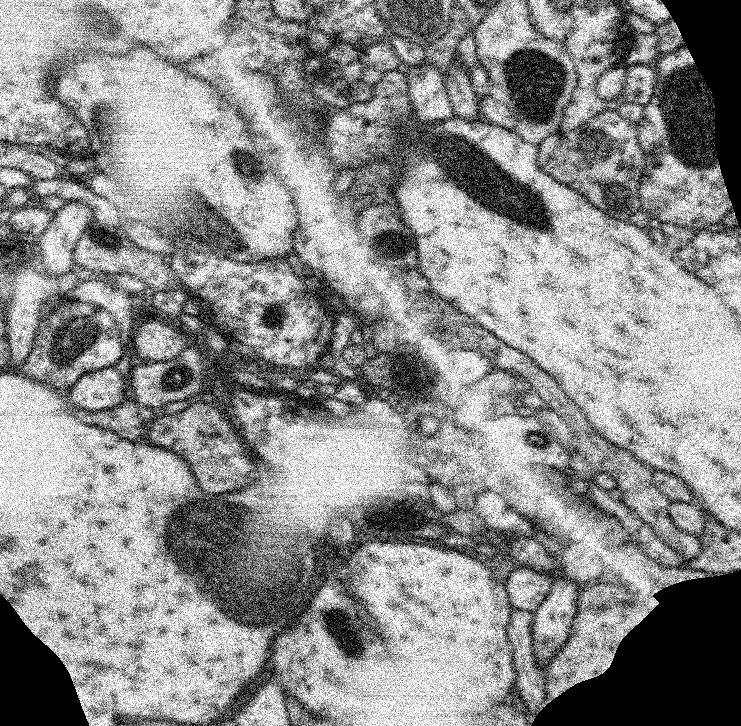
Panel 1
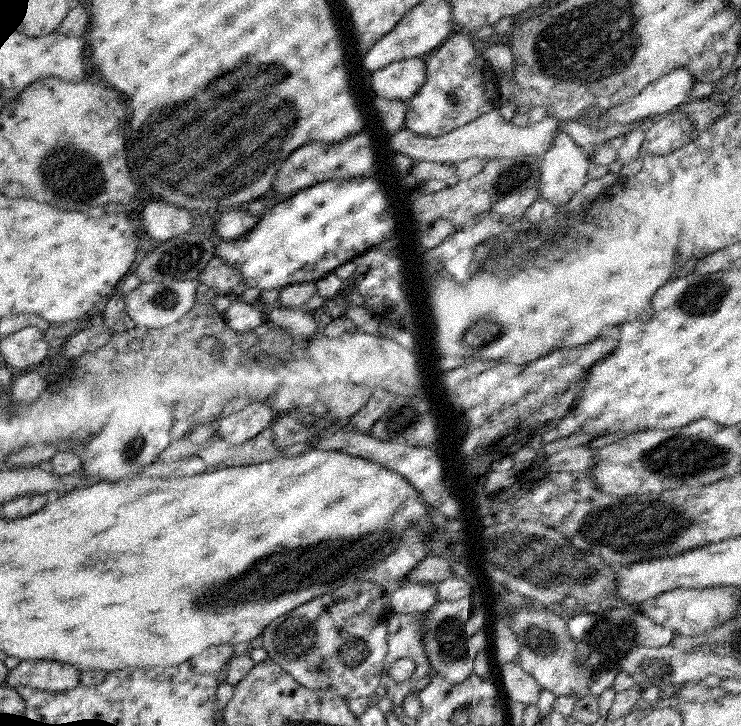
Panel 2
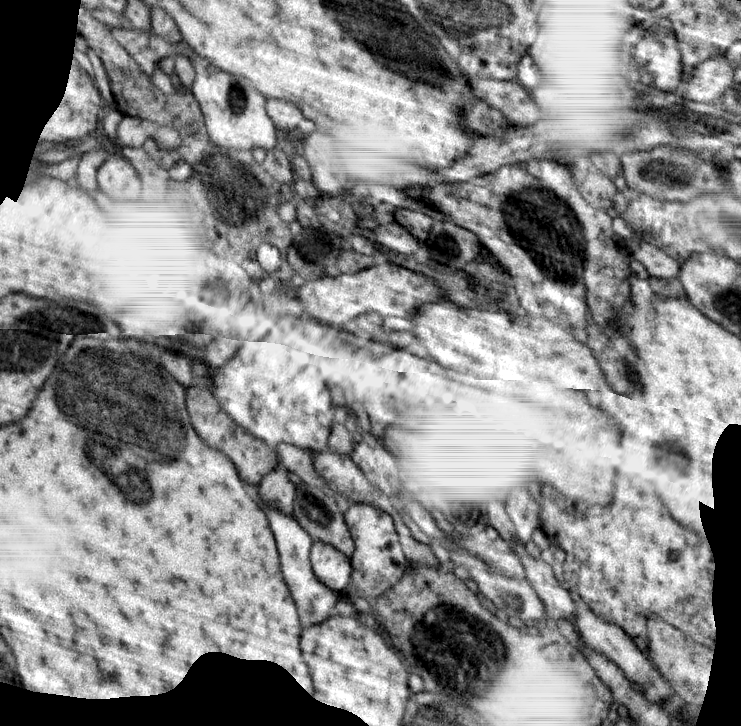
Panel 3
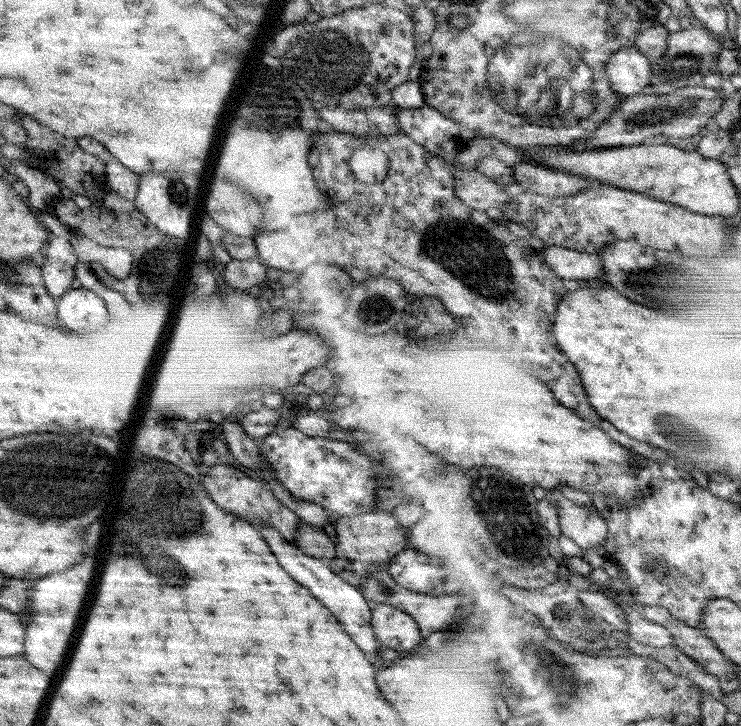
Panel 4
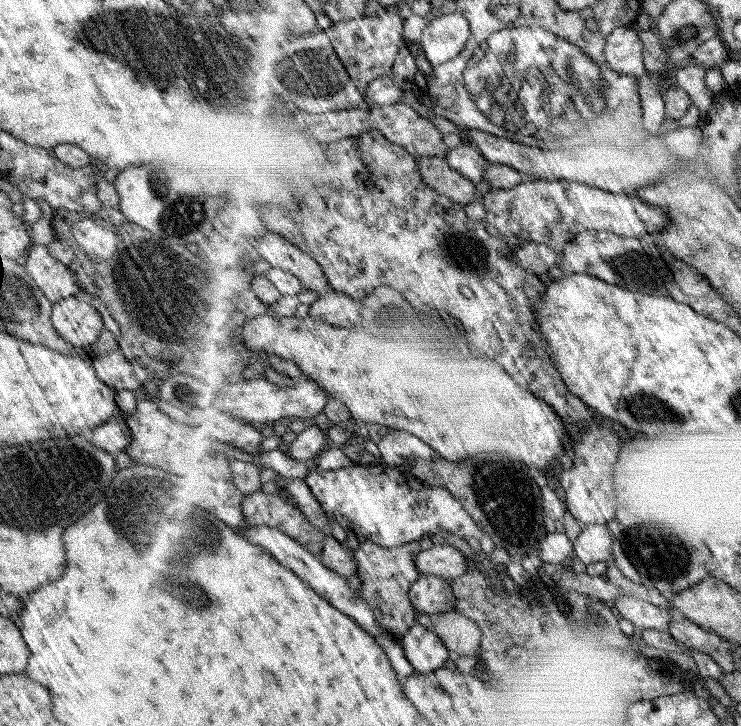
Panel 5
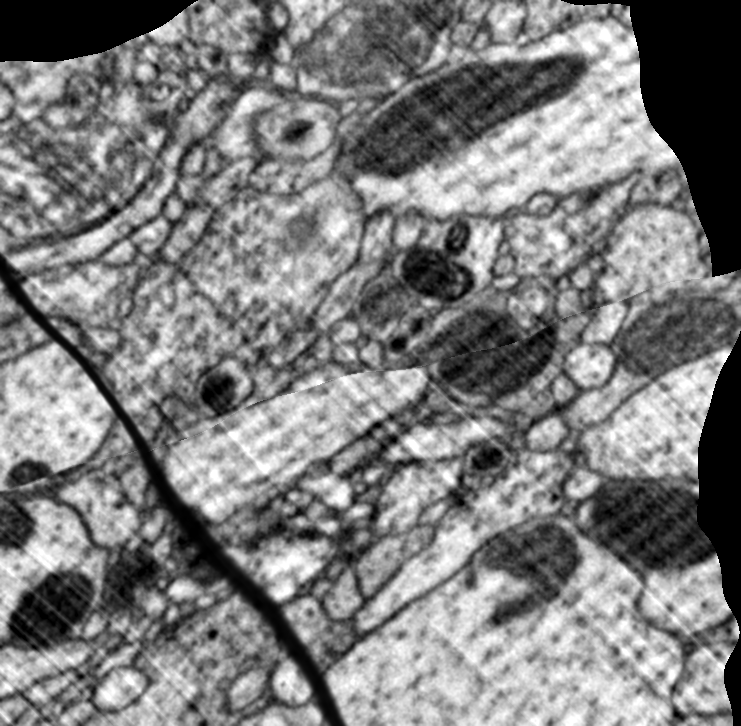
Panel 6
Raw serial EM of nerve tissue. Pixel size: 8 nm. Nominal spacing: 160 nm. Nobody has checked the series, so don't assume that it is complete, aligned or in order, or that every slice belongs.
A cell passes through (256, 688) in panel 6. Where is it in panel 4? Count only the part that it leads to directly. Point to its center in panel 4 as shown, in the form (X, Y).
(433, 615)

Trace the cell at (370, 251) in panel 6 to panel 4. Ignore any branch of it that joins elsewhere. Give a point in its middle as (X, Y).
(226, 205)

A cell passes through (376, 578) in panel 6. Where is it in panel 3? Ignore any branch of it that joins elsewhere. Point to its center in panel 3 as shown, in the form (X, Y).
(251, 458)

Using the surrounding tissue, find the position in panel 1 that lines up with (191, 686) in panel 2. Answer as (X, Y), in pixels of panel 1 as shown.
(715, 255)

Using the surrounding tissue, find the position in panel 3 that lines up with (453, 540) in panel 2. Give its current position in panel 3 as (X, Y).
(550, 154)

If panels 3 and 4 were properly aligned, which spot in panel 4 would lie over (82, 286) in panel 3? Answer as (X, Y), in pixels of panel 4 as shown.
(79, 422)

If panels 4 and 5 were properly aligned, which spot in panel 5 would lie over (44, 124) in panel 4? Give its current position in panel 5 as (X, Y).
(17, 135)

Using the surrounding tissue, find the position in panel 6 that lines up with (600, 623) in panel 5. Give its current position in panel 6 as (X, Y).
(116, 677)

